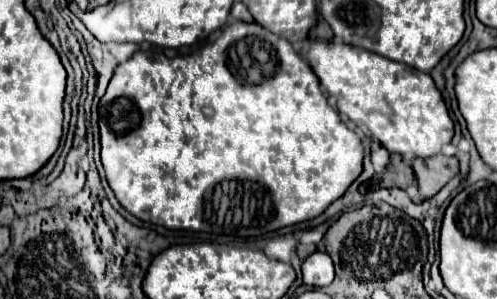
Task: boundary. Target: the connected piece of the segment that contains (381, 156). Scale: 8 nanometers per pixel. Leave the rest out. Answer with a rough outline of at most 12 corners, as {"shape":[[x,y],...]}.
{"shape":[[380,143],[370,145],[374,171],[380,173],[388,163],[388,151]]}

